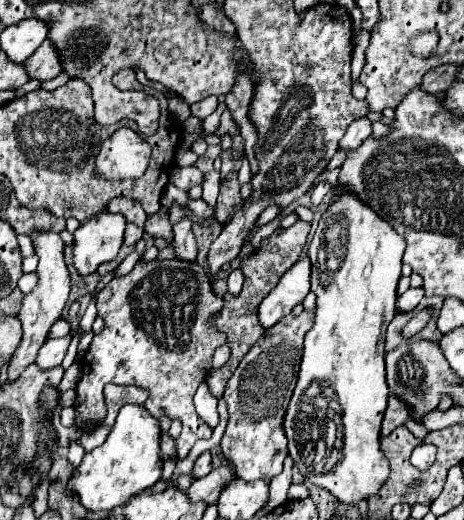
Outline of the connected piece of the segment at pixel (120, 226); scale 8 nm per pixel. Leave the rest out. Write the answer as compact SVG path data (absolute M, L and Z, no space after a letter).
M100 212L78 226L74 232L72 260L80 276L88 276L96 272L100 264L116 258L122 246L124 228L126 218L110 212Z

